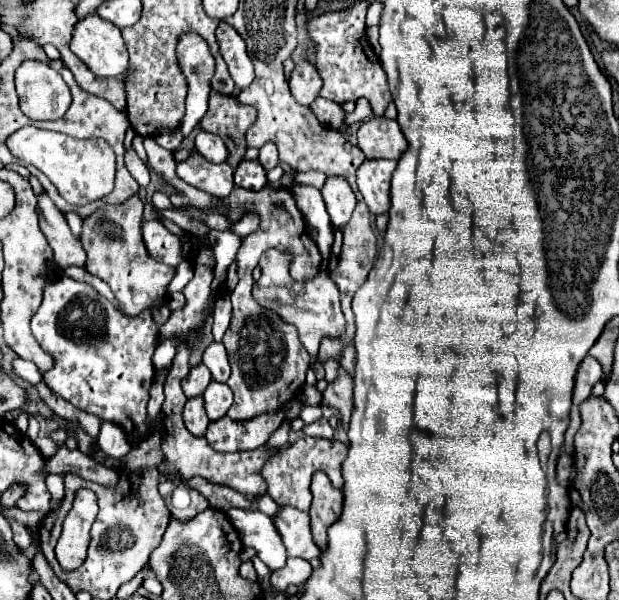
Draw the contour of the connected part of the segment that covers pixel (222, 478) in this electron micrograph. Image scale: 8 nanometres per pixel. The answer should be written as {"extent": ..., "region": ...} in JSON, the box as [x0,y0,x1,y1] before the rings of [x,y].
{"extent":[157,343,271,499],"region":[[[181,343],[181,347],[177,347],[173,365],[171,365],[167,379],[165,379],[165,403],[163,403],[163,417],[161,417],[163,427],[165,427],[163,441],[161,441],[163,463],[157,469],[165,477],[173,475],[173,477],[181,477],[181,479],[191,479],[191,477],[199,475],[203,479],[209,479],[211,483],[227,485],[227,487],[247,495],[247,499],[253,499],[255,495],[265,493],[265,479],[261,477],[261,469],[263,469],[265,461],[271,457],[269,451],[265,451],[265,447],[259,447],[257,451],[217,453],[210,447],[205,437],[195,437],[195,435],[189,435],[189,431],[185,431],[181,413],[183,413],[183,407],[187,403],[187,397],[181,389],[181,381],[191,369],[189,367],[189,355],[191,355],[189,345]]]}

